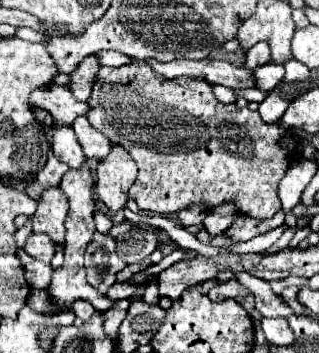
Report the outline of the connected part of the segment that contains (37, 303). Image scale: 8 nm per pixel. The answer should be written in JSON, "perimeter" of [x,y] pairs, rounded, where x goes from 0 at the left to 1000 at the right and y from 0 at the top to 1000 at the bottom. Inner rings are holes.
{"perimeter":[[[94,824],[94,841],[82,853],[107,881],[125,881],[125,887],[144,887],[150,881],[150,836],[144,824]]]}

